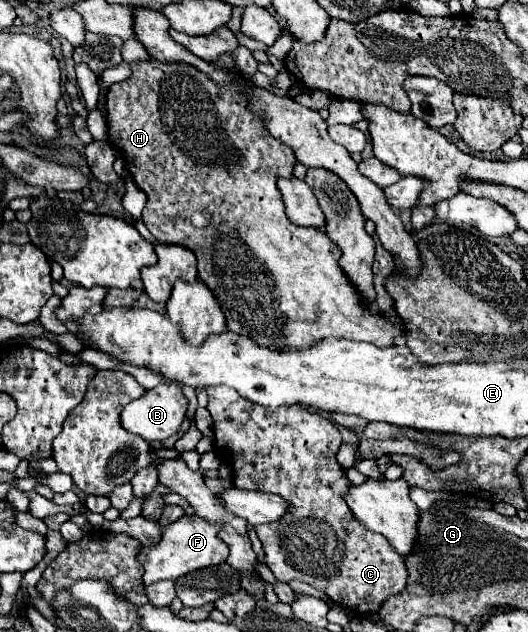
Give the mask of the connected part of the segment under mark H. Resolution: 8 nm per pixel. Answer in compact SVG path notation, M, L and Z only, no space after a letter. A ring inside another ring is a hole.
M145 59L145 61L137 61L131 63L131 71L133 75L129 79L125 79L123 83L115 83L109 87L107 93L107 127L109 127L109 141L115 149L119 149L125 157L125 165L131 173L131 177L135 179L137 187L147 195L147 205L143 209L143 223L145 227L153 233L153 237L161 243L177 243L177 245L185 245L189 247L195 255L197 255L197 277L213 291L213 295L217 297L225 317L227 317L227 329L245 337L251 337L255 343L263 345L263 347L271 347L271 349L303 349L303 347L311 347L315 341L321 341L325 337L339 337L339 339L355 339L355 341L365 341L365 343L373 343L379 347L391 347L393 339L397 335L403 333L403 325L393 325L389 323L383 315L373 315L373 311L363 309L363 301L359 299L359 293L355 291L355 287L347 281L345 273L341 271L341 267L337 265L339 261L339 249L337 245L331 245L331 239L327 239L327 235L321 229L315 227L299 227L295 223L289 221L289 217L285 215L285 205L281 201L281 195L277 191L275 181L279 177L293 177L293 165L295 165L295 155L291 151L291 147L283 145L281 141L275 141L271 137L271 133L265 129L265 123L259 115L255 115L249 109L247 97L241 93L241 87L237 87L237 83L245 81L241 73L237 73L237 65L235 65L235 77L237 81L231 81L229 85L215 85L215 81L211 81L211 77L207 77L207 73L201 73L199 69L195 69L193 65L187 63L161 63L157 59Z

